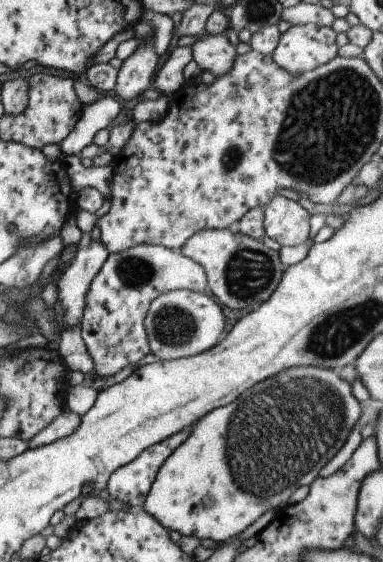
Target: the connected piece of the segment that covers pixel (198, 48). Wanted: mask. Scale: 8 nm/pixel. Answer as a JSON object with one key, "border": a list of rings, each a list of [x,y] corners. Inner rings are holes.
{"border":[[[203,34],[192,44],[192,59],[216,77],[226,74],[238,54],[225,34]]]}

